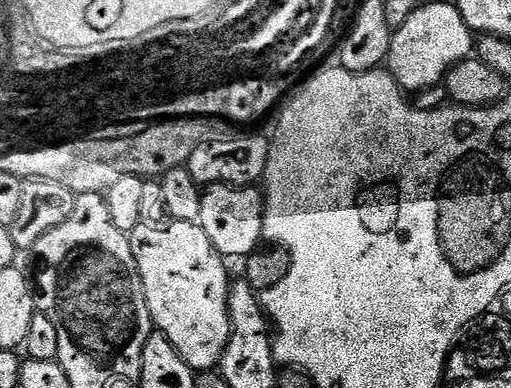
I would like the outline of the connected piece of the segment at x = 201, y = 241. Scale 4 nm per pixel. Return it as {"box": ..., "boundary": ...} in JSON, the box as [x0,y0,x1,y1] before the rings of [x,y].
{"box":[130,221,232,371],"boundary":[[[172,221],[165,229],[152,228],[156,227],[133,229],[130,240],[153,326],[170,339],[178,355],[194,371],[215,370],[232,334],[225,258],[216,252],[199,223]]]}

